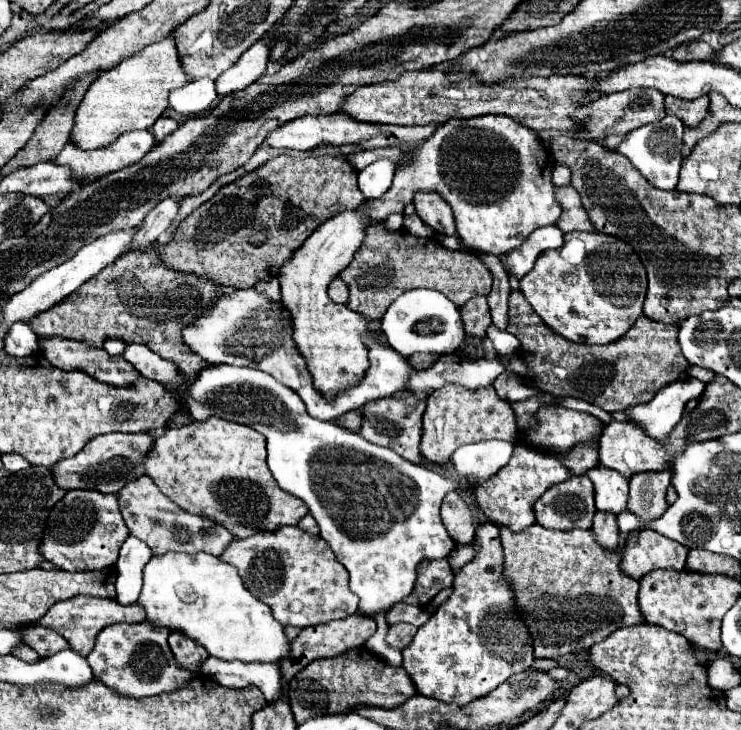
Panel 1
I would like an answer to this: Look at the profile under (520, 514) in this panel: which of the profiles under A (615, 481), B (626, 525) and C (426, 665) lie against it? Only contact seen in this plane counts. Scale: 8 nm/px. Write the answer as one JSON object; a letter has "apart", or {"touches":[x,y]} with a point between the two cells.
{"A":"apart","B":"apart","C":{"touches":[494,523]}}

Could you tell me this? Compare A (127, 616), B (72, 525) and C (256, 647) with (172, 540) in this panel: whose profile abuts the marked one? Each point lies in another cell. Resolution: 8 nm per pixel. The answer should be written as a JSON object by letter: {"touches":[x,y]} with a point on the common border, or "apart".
{"A":"apart","B":{"touches":[122,515]},"C":{"touches":[187,553]}}

